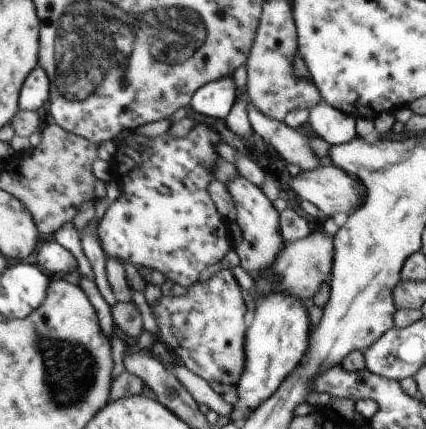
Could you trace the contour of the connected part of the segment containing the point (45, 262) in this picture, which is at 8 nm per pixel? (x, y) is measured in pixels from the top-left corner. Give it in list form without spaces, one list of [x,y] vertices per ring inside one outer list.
[[[51,238],[42,240],[32,260],[38,263],[44,271],[50,271],[50,273],[66,275],[78,270],[78,263],[72,253]]]

